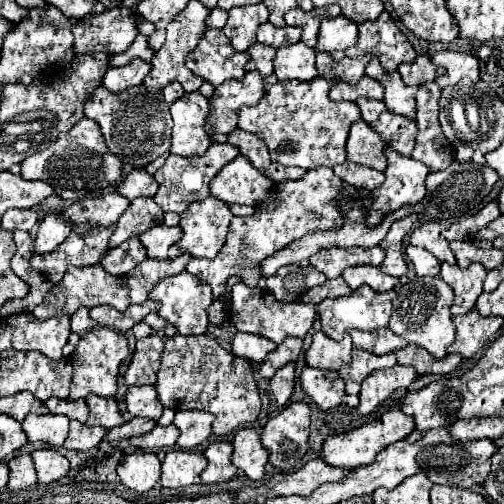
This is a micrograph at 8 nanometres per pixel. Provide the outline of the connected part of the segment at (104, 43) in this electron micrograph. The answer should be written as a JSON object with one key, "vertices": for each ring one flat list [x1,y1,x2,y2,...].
{"vertices":[[112,8,74,24,74,54,106,52,122,54,130,48,138,30,130,8]]}

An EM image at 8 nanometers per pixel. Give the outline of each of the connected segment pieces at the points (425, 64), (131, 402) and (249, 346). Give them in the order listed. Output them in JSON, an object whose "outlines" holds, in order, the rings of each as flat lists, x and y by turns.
{"outlines":[[[418,56,414,64,400,64,398,72,402,74,402,80,410,86,420,86,426,82,434,82,436,80,436,72,438,68,432,64,432,60,428,56]],[[154,386,128,388,126,394,126,410,130,416,140,416,148,420,158,420,162,416,162,404,158,400]],[[236,332,232,340,232,352,234,356,240,356,250,362,264,362,264,358,276,348,276,344,270,344,270,340,256,336,256,334,246,334,246,332]]]}

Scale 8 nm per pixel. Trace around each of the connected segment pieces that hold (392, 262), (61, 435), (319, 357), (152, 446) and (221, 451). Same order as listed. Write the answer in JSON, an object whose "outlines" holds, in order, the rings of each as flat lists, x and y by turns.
{"outlines":[[[388,236,382,242,382,248,386,252,386,258,384,258,380,270,384,274,390,274,390,276,404,276,406,270,408,270,408,266,406,266,404,252,402,252,402,238,392,240,392,236]],[[30,414,22,422,22,430,26,432,30,442,44,442,48,446,60,448,68,432,68,418,54,414,46,414,46,416]],[[316,332,312,346,306,350,306,364,322,370,340,370,342,364,350,362,352,340,346,334,342,342,330,340,324,332]],[[174,424,170,426,154,426,150,432,142,436,130,438,130,444,134,444,140,450,158,450,158,448,172,448,178,438,178,428]],[[210,442,210,446,204,450,204,456,208,460,206,470,200,474,204,484,224,482,232,480,236,476,236,466,232,464,232,444,230,442]]]}

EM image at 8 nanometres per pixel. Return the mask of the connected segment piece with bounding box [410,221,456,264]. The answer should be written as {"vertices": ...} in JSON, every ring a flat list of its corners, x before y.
{"vertices":[[428,221,422,224,420,228,416,228,410,236,410,244,424,248,428,252,432,252,440,262,448,262,448,264,456,264,456,258,448,246,448,240,442,236,442,232,448,229,447,225,440,221]]}

